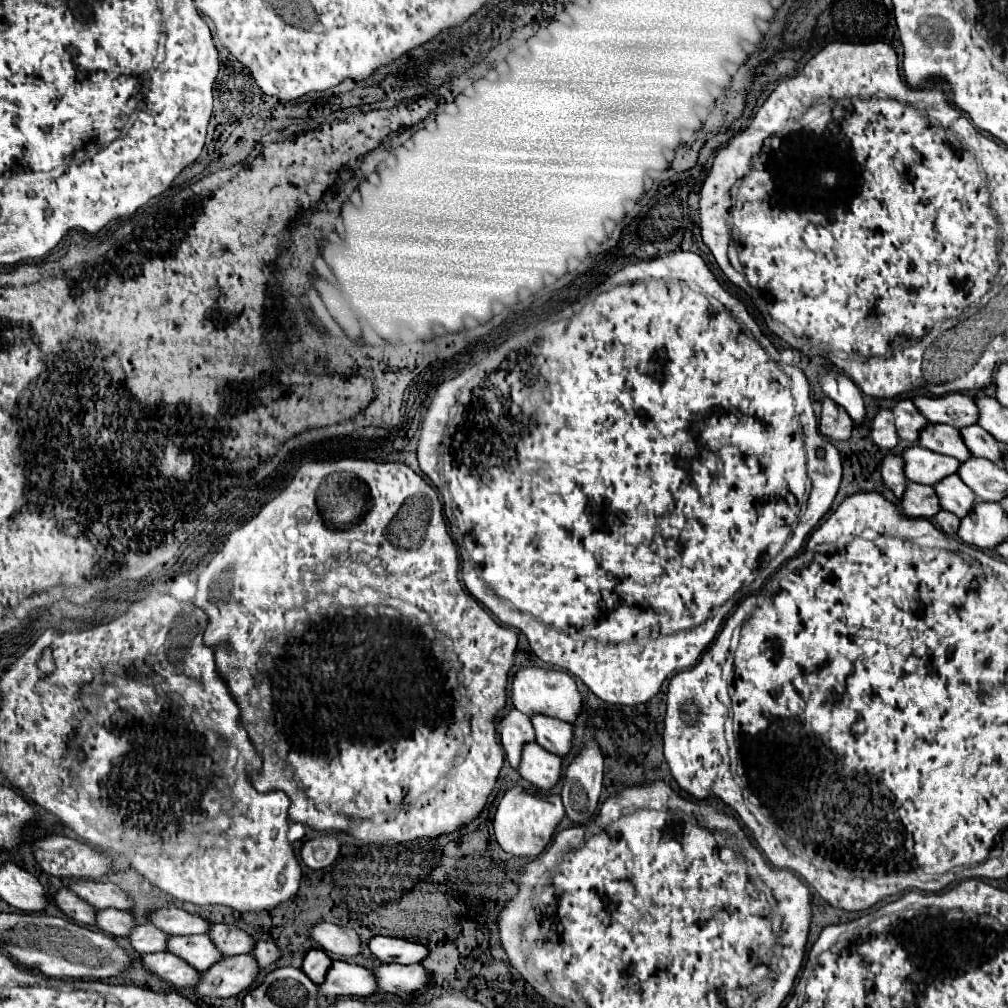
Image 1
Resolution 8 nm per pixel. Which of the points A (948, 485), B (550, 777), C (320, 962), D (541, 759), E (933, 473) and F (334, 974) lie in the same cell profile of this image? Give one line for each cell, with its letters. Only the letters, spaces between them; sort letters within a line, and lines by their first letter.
A
B D
C
E
F

